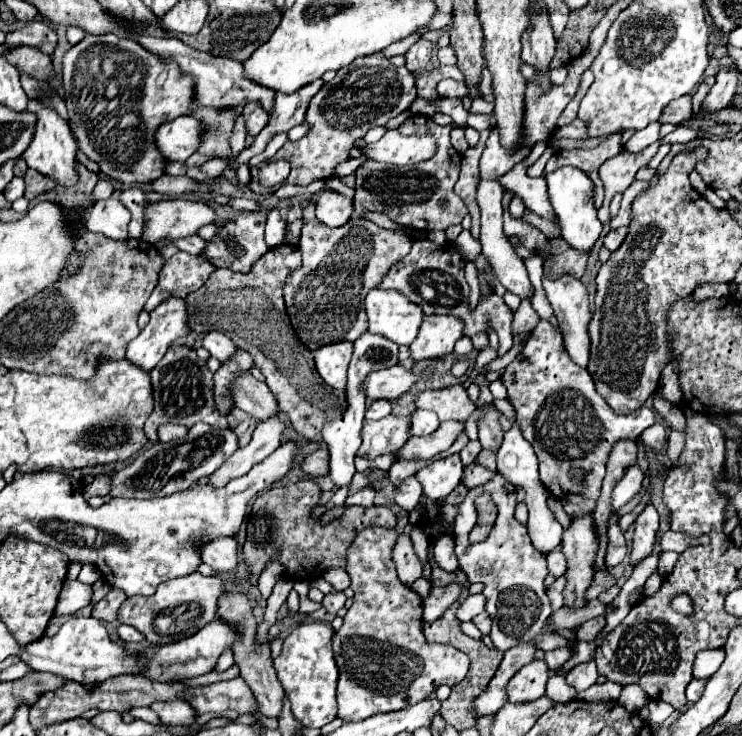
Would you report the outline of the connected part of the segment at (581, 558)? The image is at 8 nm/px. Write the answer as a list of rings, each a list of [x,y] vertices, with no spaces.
[[[578,516],[572,526],[564,532],[562,538],[564,554],[568,560],[566,578],[568,584],[564,588],[564,604],[570,608],[584,606],[584,592],[592,582],[594,574],[594,554],[598,548],[596,532],[592,526],[592,516]]]

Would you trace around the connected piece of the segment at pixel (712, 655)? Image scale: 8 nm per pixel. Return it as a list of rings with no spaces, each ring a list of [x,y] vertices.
[[[704,650],[698,654],[694,664],[694,678],[710,678],[724,662],[724,650]]]

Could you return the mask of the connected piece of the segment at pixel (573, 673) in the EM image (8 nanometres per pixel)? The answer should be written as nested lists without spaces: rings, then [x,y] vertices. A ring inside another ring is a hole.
[[[590,660],[590,662],[584,662],[584,664],[578,664],[574,666],[568,674],[566,674],[566,682],[576,688],[578,692],[580,690],[586,690],[590,688],[598,678],[598,672],[596,672],[596,662]]]

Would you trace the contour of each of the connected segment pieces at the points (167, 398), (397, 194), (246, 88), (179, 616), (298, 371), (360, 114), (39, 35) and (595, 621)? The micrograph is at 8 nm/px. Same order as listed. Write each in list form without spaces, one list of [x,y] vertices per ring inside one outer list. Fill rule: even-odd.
[[[172,346],[150,374],[152,374],[152,386],[154,386],[154,412],[150,414],[144,426],[150,442],[158,440],[158,426],[166,422],[182,424],[186,428],[192,428],[196,422],[206,422],[220,430],[230,428],[226,416],[216,408],[216,402],[214,402],[212,372],[208,370],[206,362],[196,356],[192,348]]]
[[[414,116],[402,124],[402,132],[406,136],[412,134],[430,134],[436,138],[436,154],[430,160],[412,164],[412,168],[392,168],[376,160],[366,160],[356,170],[356,196],[354,196],[354,216],[362,216],[364,210],[378,210],[390,216],[390,220],[408,226],[412,230],[430,232],[430,230],[446,230],[448,226],[460,224],[466,216],[466,206],[460,196],[454,194],[454,184],[460,172],[460,154],[450,144],[450,130],[452,126],[438,126],[432,118]],[[440,200],[448,204],[442,206]]]
[[[132,32],[128,34],[128,38],[136,40],[138,44],[142,44],[148,52],[152,52],[154,56],[162,58],[162,60],[174,60],[178,64],[178,68],[184,72],[184,74],[190,74],[192,76],[192,82],[194,82],[194,98],[202,104],[202,106],[214,106],[214,108],[222,108],[222,106],[240,106],[244,102],[252,102],[252,100],[258,100],[262,102],[264,110],[272,110],[272,100],[274,100],[274,90],[266,88],[266,86],[260,86],[256,84],[254,80],[246,78],[244,76],[244,70],[242,70],[242,64],[236,62],[236,60],[230,60],[230,58],[216,58],[212,54],[206,54],[206,52],[200,52],[200,50],[194,50],[192,46],[184,44],[182,40],[178,38],[170,38],[170,36],[162,36],[162,38],[156,38],[156,36],[150,36],[150,34],[138,34],[138,32]]]
[[[200,572],[182,576],[158,586],[152,596],[132,596],[126,598],[118,610],[118,620],[122,624],[140,630],[150,644],[168,644],[196,634],[206,626],[218,612],[218,598],[226,594],[224,580],[218,576],[202,576]]]
[[[282,244],[270,248],[246,274],[218,268],[200,290],[188,296],[190,326],[194,332],[218,330],[232,338],[238,348],[250,352],[254,364],[266,376],[266,384],[276,396],[278,408],[288,414],[294,430],[306,440],[322,444],[324,424],[340,418],[346,412],[348,398],[346,390],[334,390],[322,382],[314,368],[314,354],[306,350],[288,324],[290,320],[284,306],[284,284],[290,270],[298,268],[300,264],[302,256],[298,248]]]
[[[368,58],[356,60],[350,66],[344,66],[338,70],[334,80],[326,82],[320,92],[310,100],[305,120],[310,124],[310,130],[304,138],[296,142],[286,142],[274,158],[264,160],[260,166],[250,168],[252,182],[250,190],[265,195],[273,194],[279,186],[266,187],[260,184],[260,168],[272,160],[288,160],[292,164],[292,172],[284,181],[288,184],[308,186],[314,180],[326,180],[334,176],[334,170],[338,164],[346,162],[350,158],[350,148],[354,148],[354,142],[364,138],[366,132],[374,126],[380,126],[382,122],[388,122],[390,118],[398,116],[406,108],[410,108],[416,88],[414,88],[414,76],[406,68],[396,68],[386,58],[386,78],[378,78],[378,70],[370,70]]]
[[[28,22],[26,26],[22,26],[20,30],[8,32],[6,34],[6,42],[8,48],[16,48],[16,46],[34,46],[40,48],[44,54],[52,54],[56,48],[56,34],[50,26],[46,26],[44,22]]]
[[[596,616],[588,622],[584,622],[582,626],[578,626],[576,638],[584,640],[584,642],[592,642],[596,638],[596,634],[602,630],[602,626],[604,626],[604,616]]]

